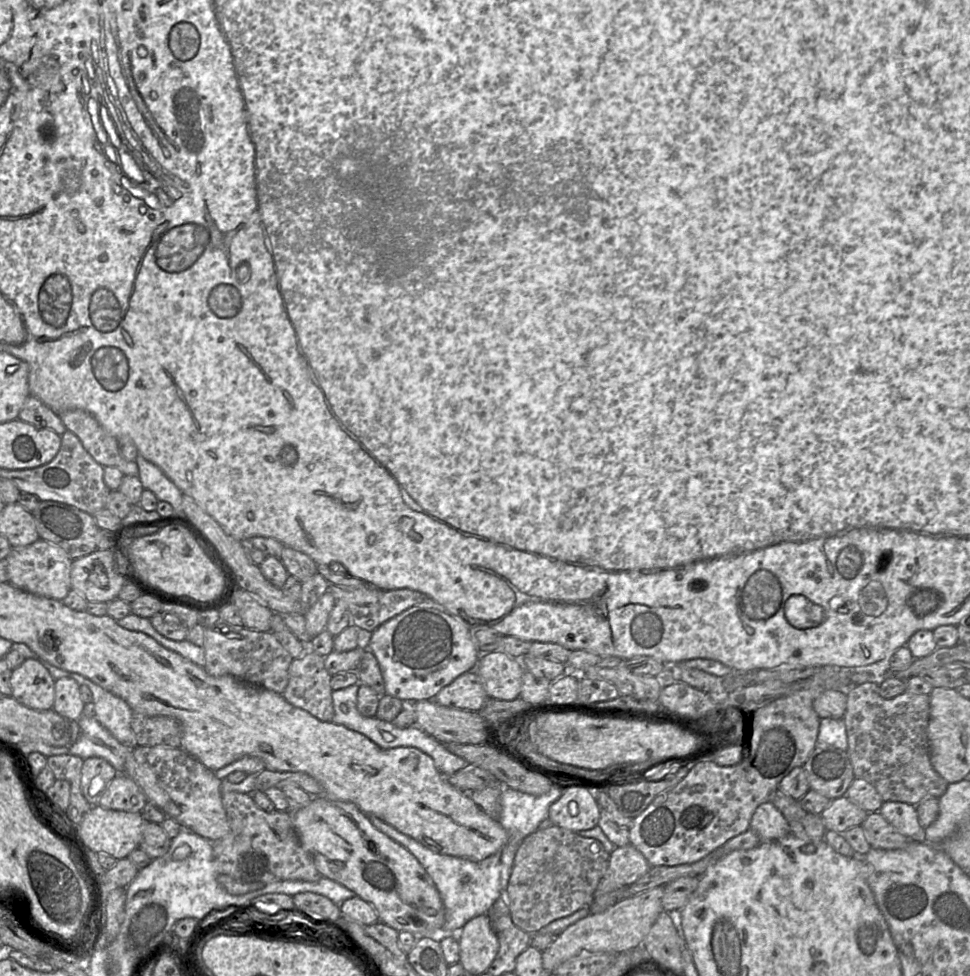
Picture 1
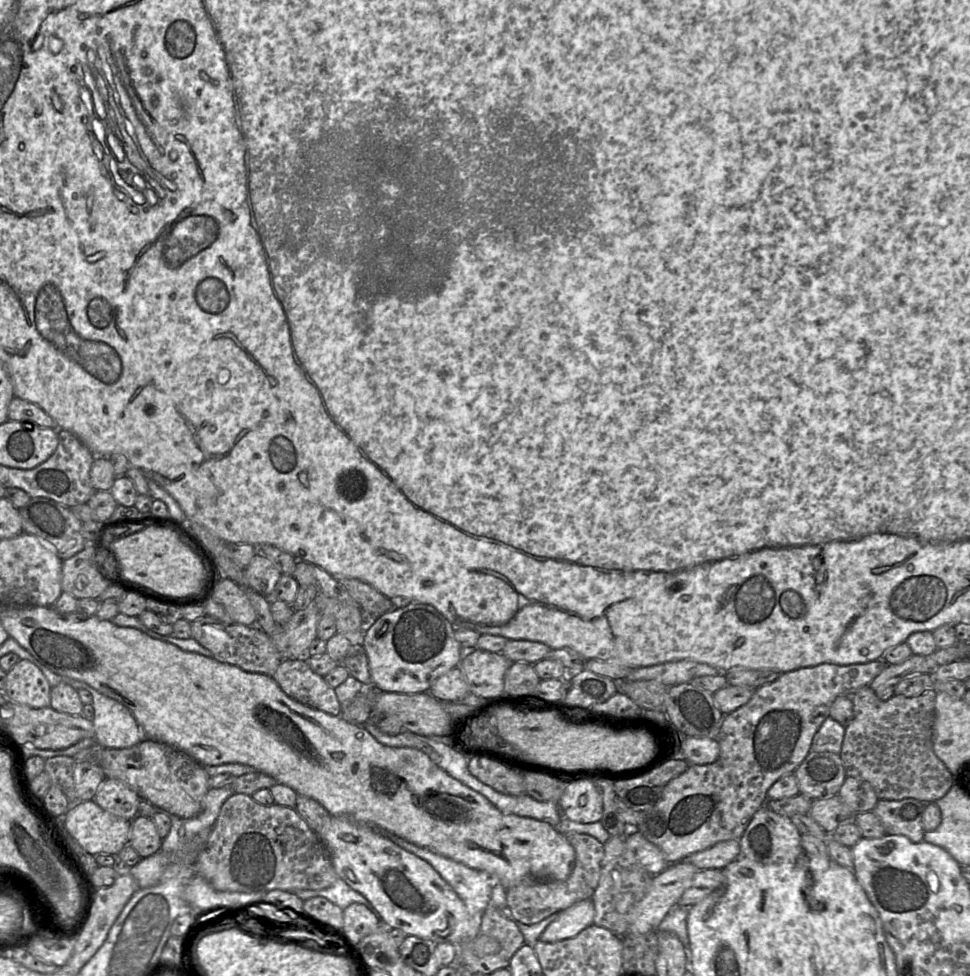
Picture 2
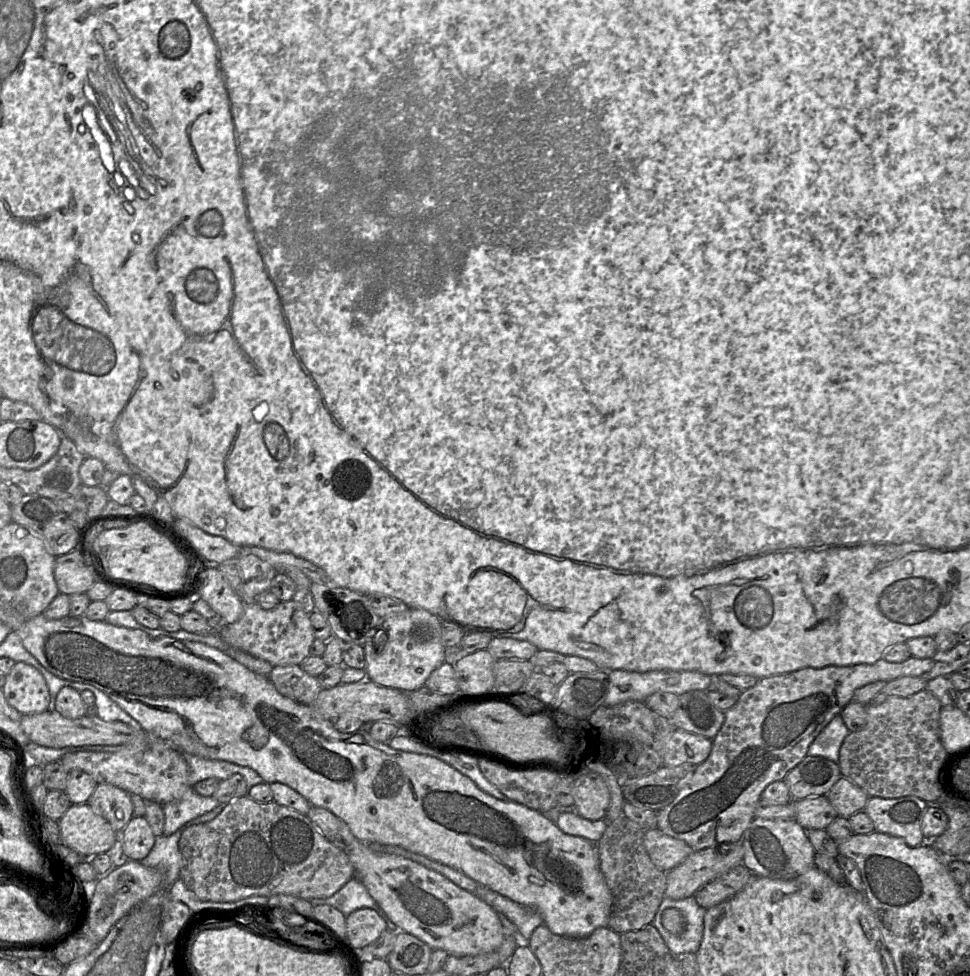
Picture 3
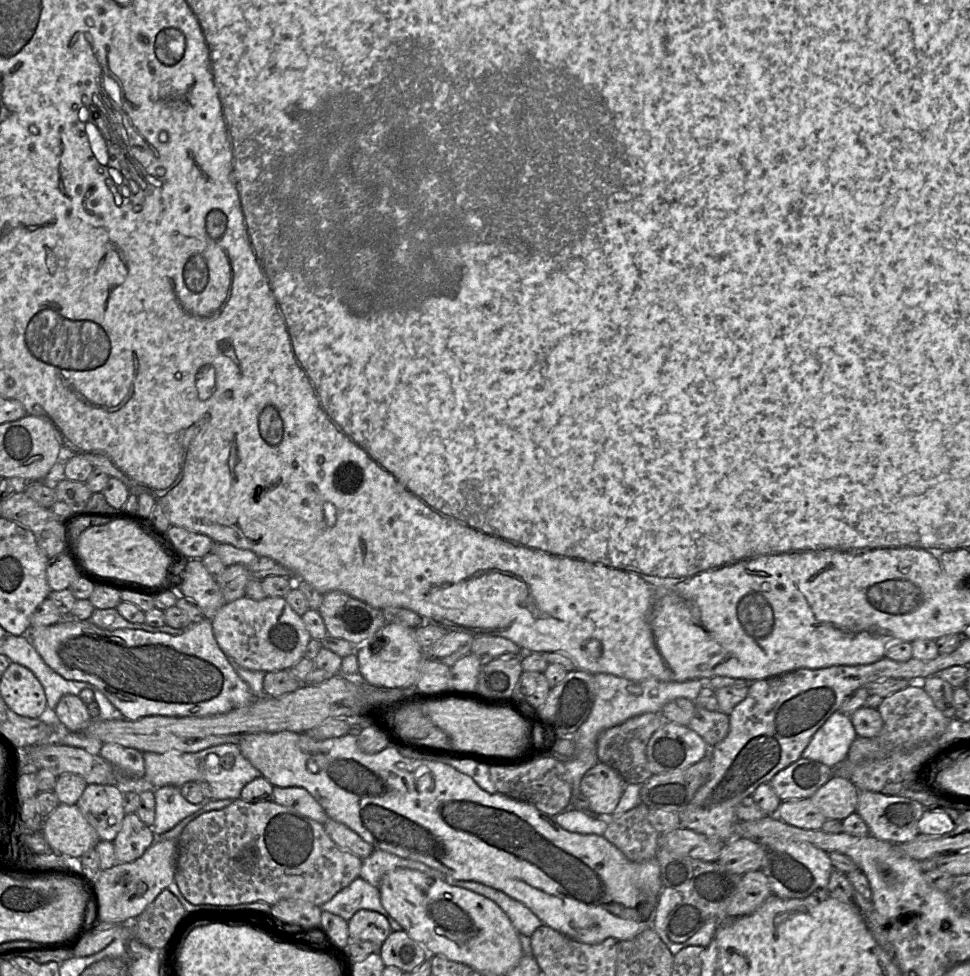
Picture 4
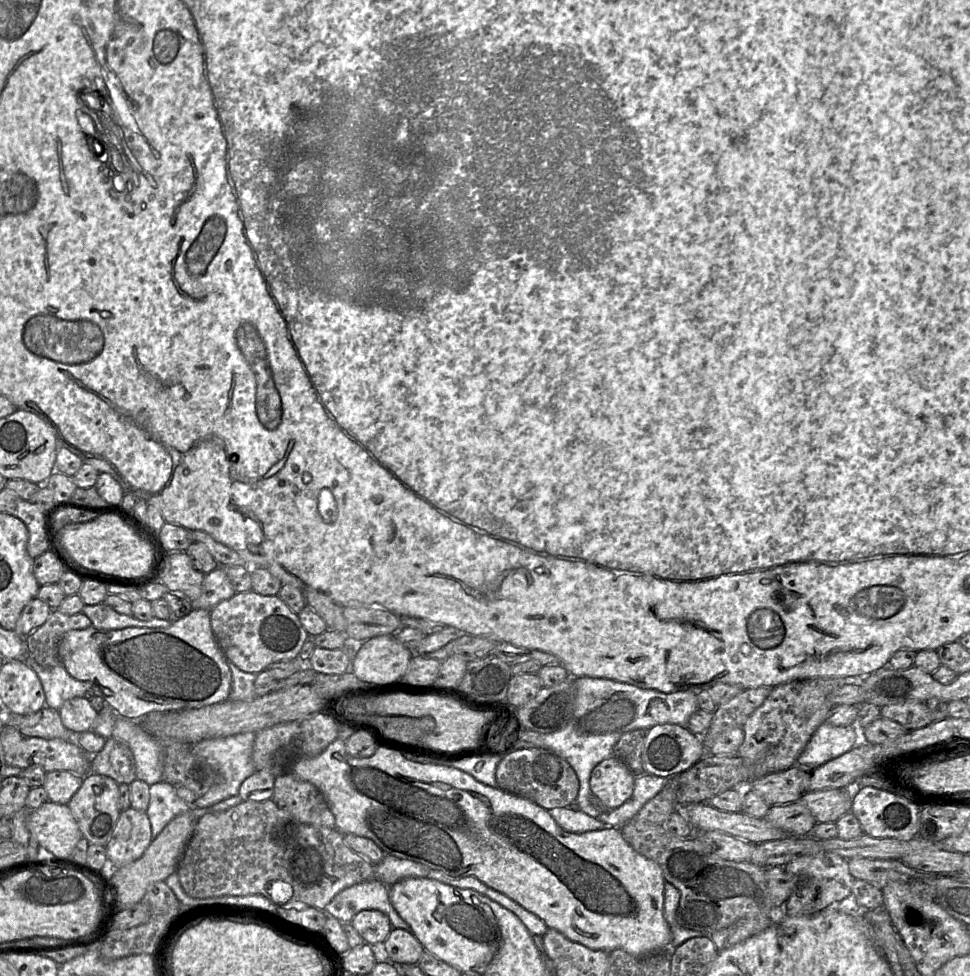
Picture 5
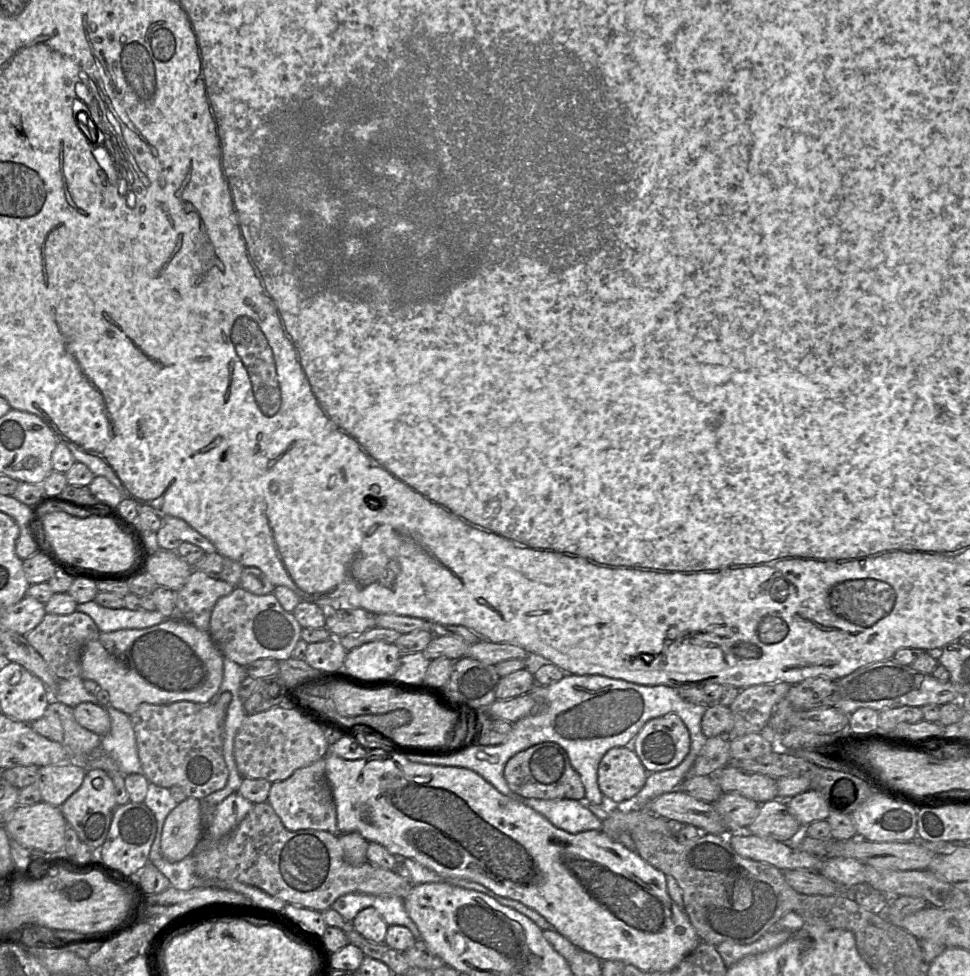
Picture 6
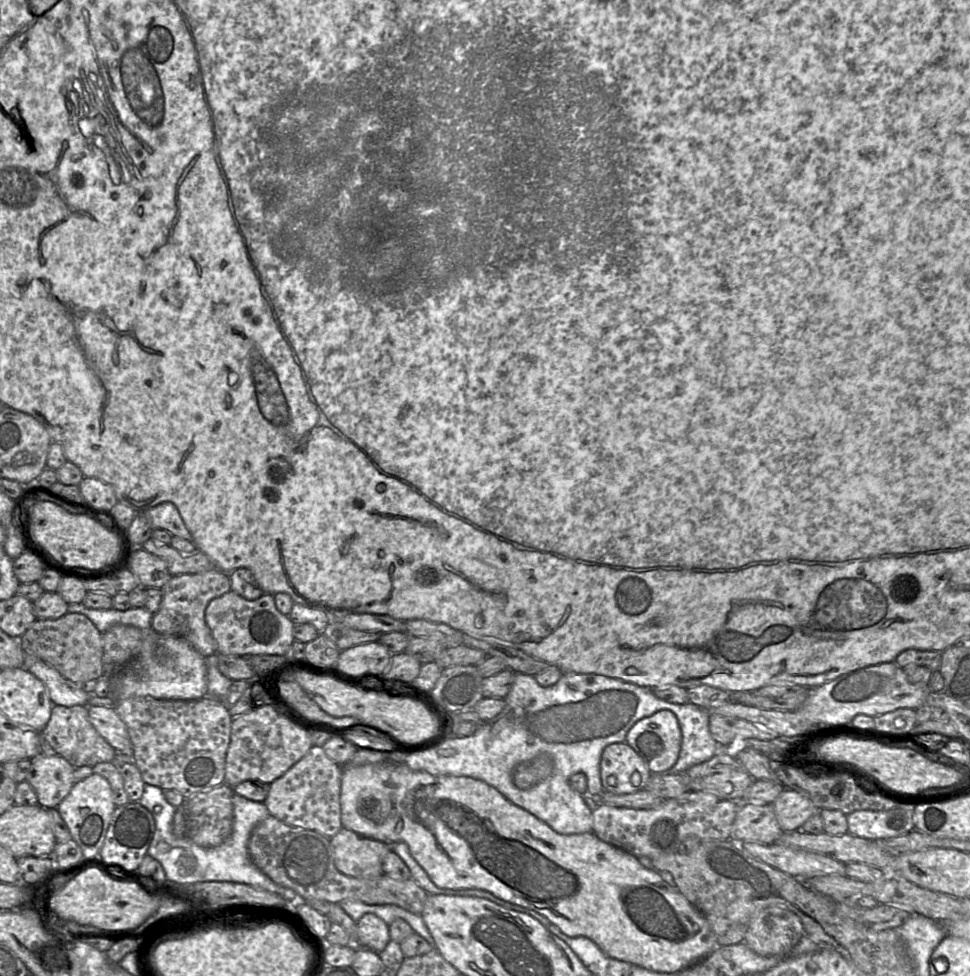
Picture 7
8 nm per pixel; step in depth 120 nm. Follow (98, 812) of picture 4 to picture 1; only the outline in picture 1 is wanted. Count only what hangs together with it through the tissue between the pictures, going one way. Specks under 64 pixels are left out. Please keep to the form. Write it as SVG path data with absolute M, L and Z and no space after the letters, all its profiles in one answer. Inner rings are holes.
M118 773L101 797L99 806L112 810L141 812L146 803L147 797L134 780L125 773Z

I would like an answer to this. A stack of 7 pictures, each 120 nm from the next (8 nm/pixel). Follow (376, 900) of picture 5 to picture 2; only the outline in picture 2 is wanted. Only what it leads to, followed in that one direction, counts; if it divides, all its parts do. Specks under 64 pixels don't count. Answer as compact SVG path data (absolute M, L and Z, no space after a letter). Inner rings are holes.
M338 878L328 888L322 890L297 890L289 892L295 892L295 894L303 901L312 897L324 897L343 910L352 903L363 904L369 907L376 914L382 929L385 929L388 931L388 933L391 929L394 929L383 920L379 912L362 894L352 889L345 881L340 878Z

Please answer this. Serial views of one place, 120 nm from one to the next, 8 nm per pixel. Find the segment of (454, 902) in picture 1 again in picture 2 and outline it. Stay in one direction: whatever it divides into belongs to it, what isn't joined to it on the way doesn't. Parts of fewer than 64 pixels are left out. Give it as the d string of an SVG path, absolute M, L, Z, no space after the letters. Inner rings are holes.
M374 828L382 837L429 863L453 888L471 914L483 914L490 905L494 877L488 872L470 868L433 851L419 847L383 828Z

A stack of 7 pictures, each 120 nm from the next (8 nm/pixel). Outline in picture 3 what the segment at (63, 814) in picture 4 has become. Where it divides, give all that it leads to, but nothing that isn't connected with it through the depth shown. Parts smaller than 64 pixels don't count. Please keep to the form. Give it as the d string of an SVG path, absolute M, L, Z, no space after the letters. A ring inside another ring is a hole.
M88 803L71 804L58 823L64 844L89 859L106 853L119 837Z

